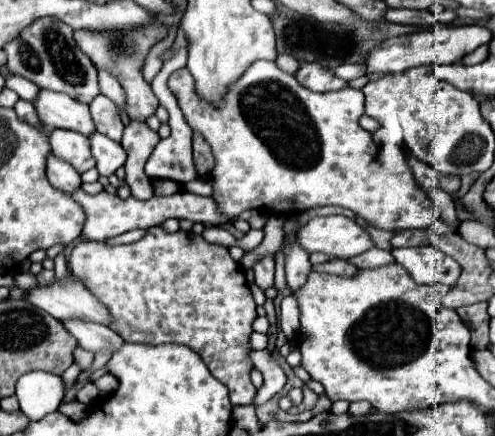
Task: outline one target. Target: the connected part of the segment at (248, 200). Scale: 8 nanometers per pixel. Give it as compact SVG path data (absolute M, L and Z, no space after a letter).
M275 61L251 63L241 79L229 87L219 105L209 103L195 93L195 83L187 69L177 69L169 75L169 89L177 97L189 127L203 135L203 139L211 145L215 157L215 167L211 171L211 197L215 199L217 207L225 211L225 215L237 217L247 209L267 209L277 215L297 215L313 207L339 205L387 231L421 229L439 219L439 207L423 189L415 185L411 171L405 171L405 179L379 177L379 147L373 143L371 133L359 125L365 101L359 89L345 87L341 91L313 93L299 85L293 75L281 71Z

